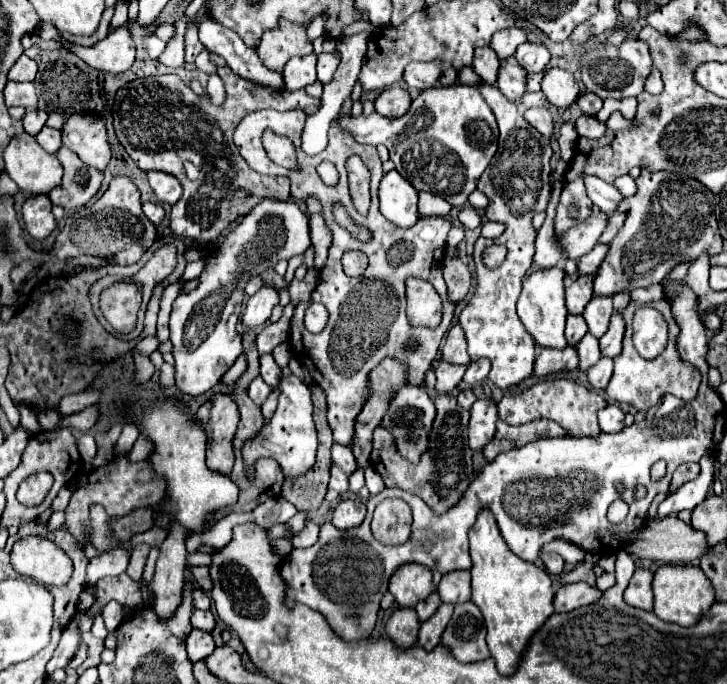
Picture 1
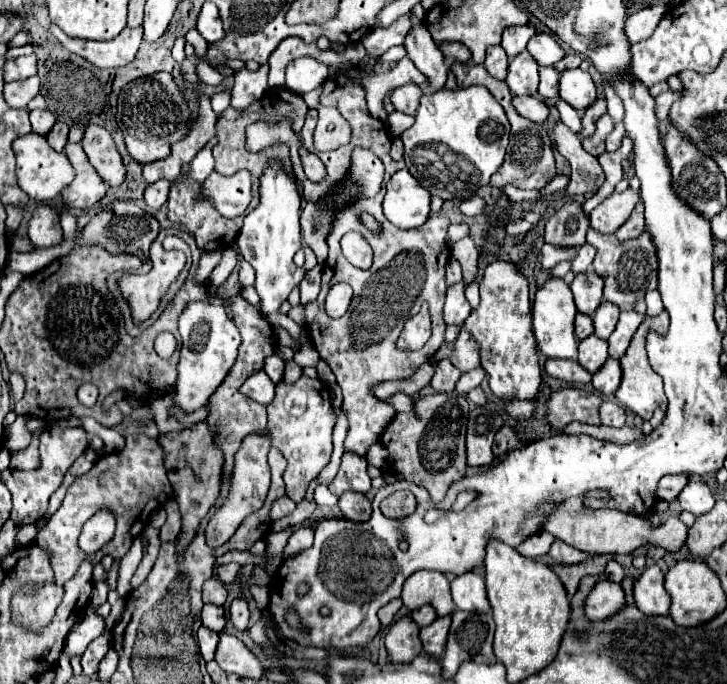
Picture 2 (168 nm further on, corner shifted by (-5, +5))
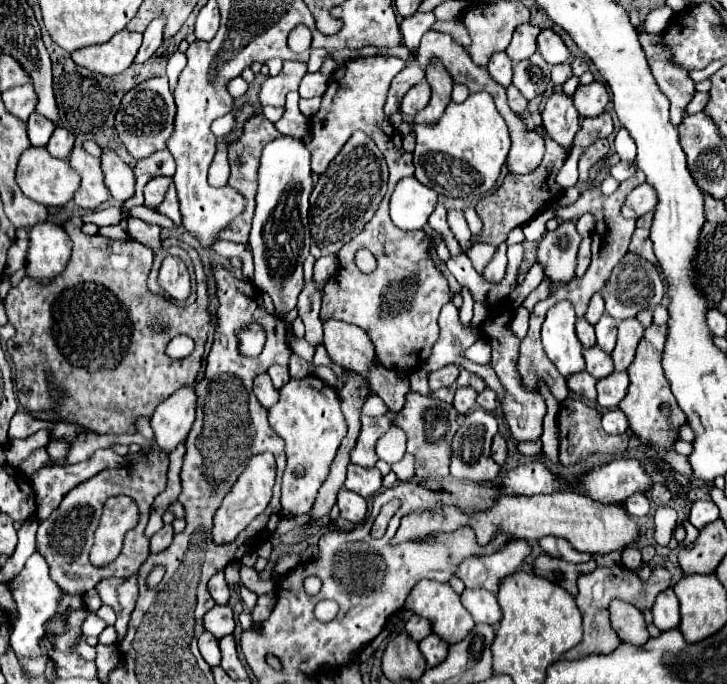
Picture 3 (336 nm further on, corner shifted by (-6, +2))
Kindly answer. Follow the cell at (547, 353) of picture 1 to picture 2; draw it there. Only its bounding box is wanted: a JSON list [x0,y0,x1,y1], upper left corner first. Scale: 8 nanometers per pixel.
[545,360,591,384]

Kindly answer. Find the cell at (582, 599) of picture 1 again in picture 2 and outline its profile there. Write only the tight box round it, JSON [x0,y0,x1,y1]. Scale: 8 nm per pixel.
[585,578,625,622]

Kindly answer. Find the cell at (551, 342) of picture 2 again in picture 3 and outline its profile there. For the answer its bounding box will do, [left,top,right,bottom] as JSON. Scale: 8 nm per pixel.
[542,301,584,377]

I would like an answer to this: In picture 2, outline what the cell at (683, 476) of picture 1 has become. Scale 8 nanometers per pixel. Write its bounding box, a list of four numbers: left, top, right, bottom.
[657,474,689,500]

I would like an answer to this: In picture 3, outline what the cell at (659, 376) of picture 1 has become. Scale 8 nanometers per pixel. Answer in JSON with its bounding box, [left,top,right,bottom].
[620,325,686,447]

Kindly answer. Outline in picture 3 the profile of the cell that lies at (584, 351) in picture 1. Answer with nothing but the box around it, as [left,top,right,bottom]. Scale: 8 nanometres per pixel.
[584,345,614,379]

